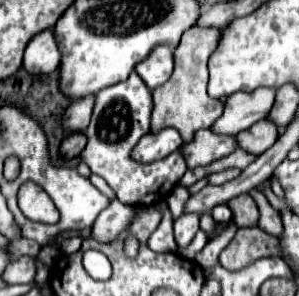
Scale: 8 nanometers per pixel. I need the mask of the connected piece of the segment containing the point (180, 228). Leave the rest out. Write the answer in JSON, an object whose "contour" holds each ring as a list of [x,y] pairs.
{"contour":[[[182,215],[174,221],[174,237],[176,237],[176,245],[180,249],[188,247],[192,237],[196,235],[198,231],[198,215]]]}

